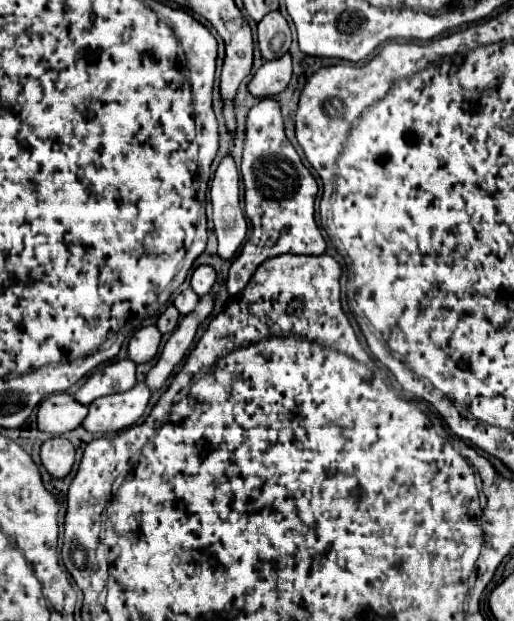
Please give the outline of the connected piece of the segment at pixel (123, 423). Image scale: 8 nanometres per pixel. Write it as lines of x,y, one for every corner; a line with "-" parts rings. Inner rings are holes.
144,383
134,385
130,391
100,397
90,403
90,411
82,427
96,435
114,435
134,425
142,415
150,399
150,389

